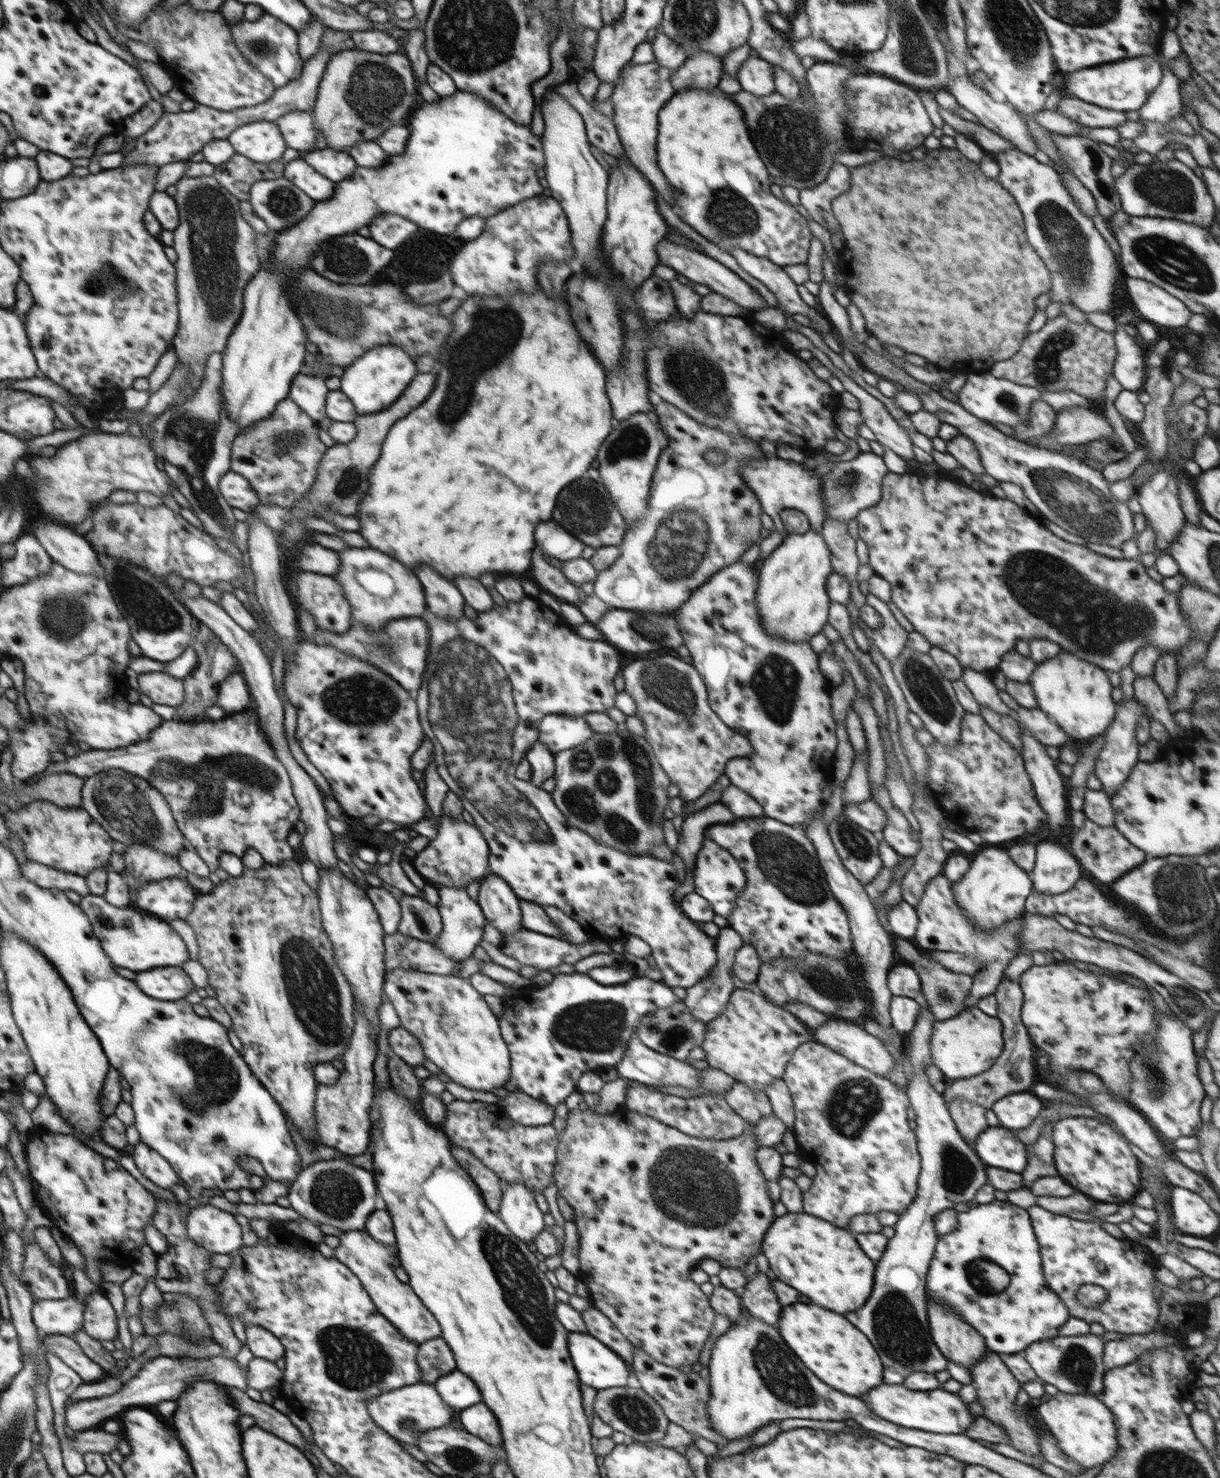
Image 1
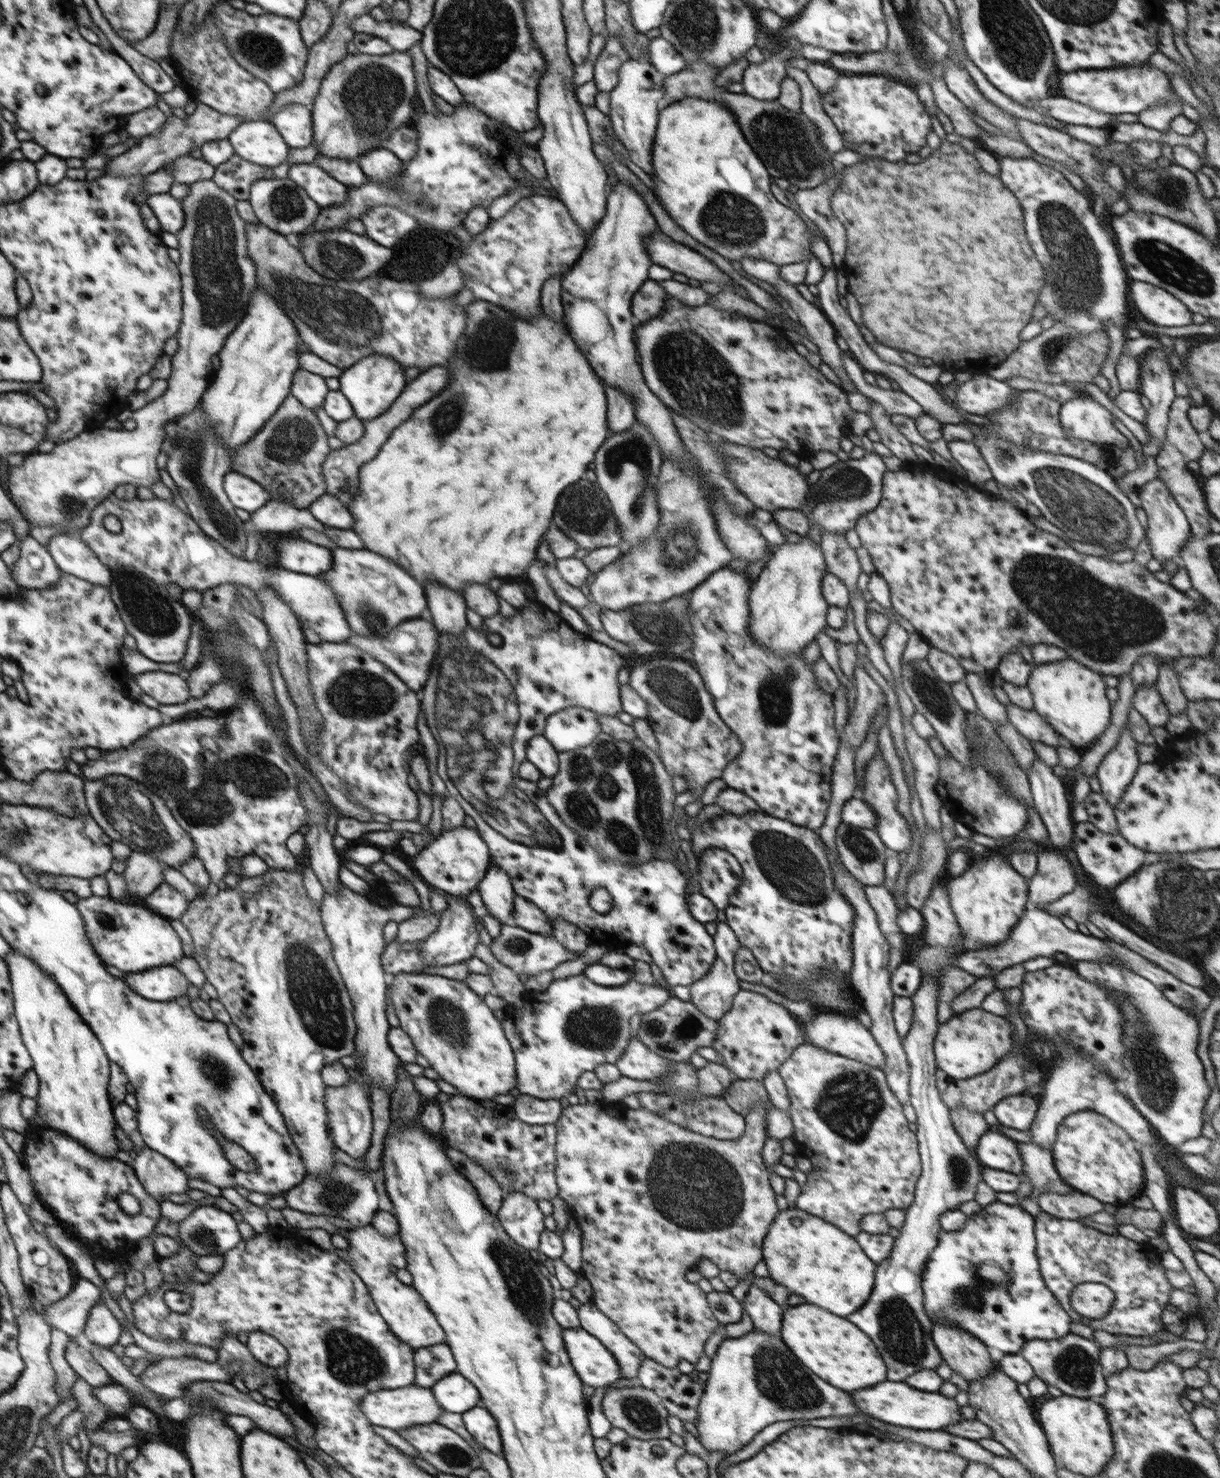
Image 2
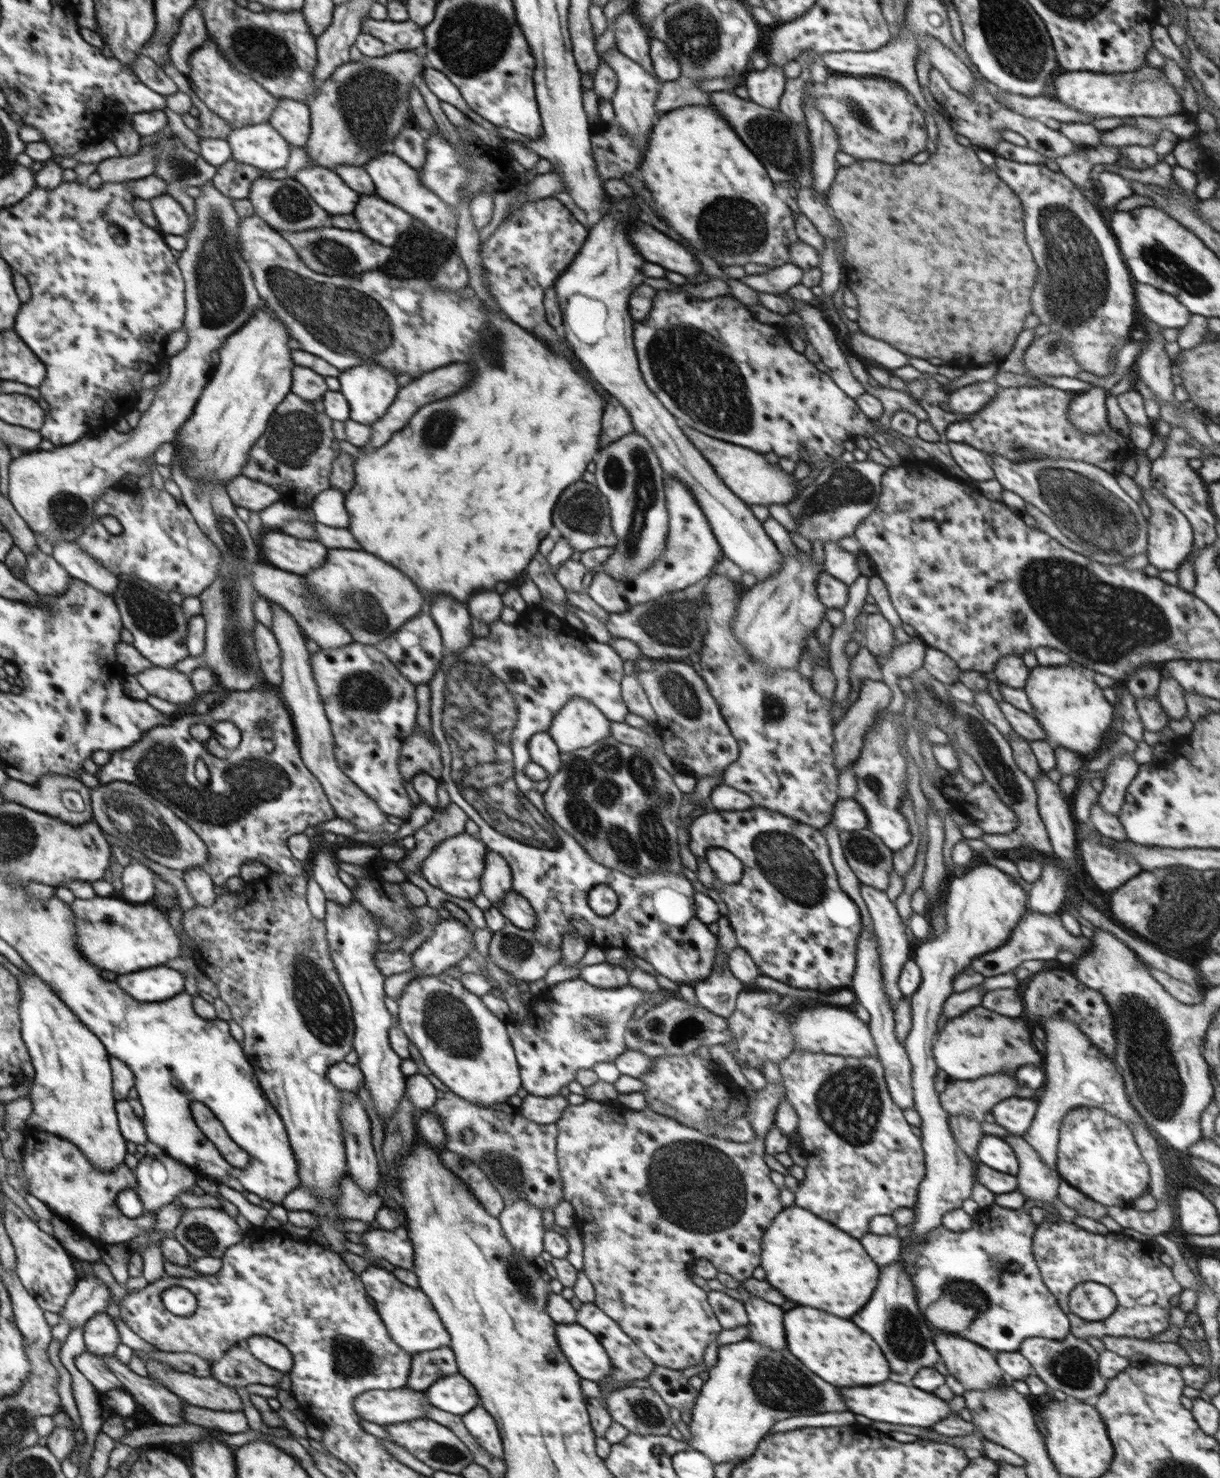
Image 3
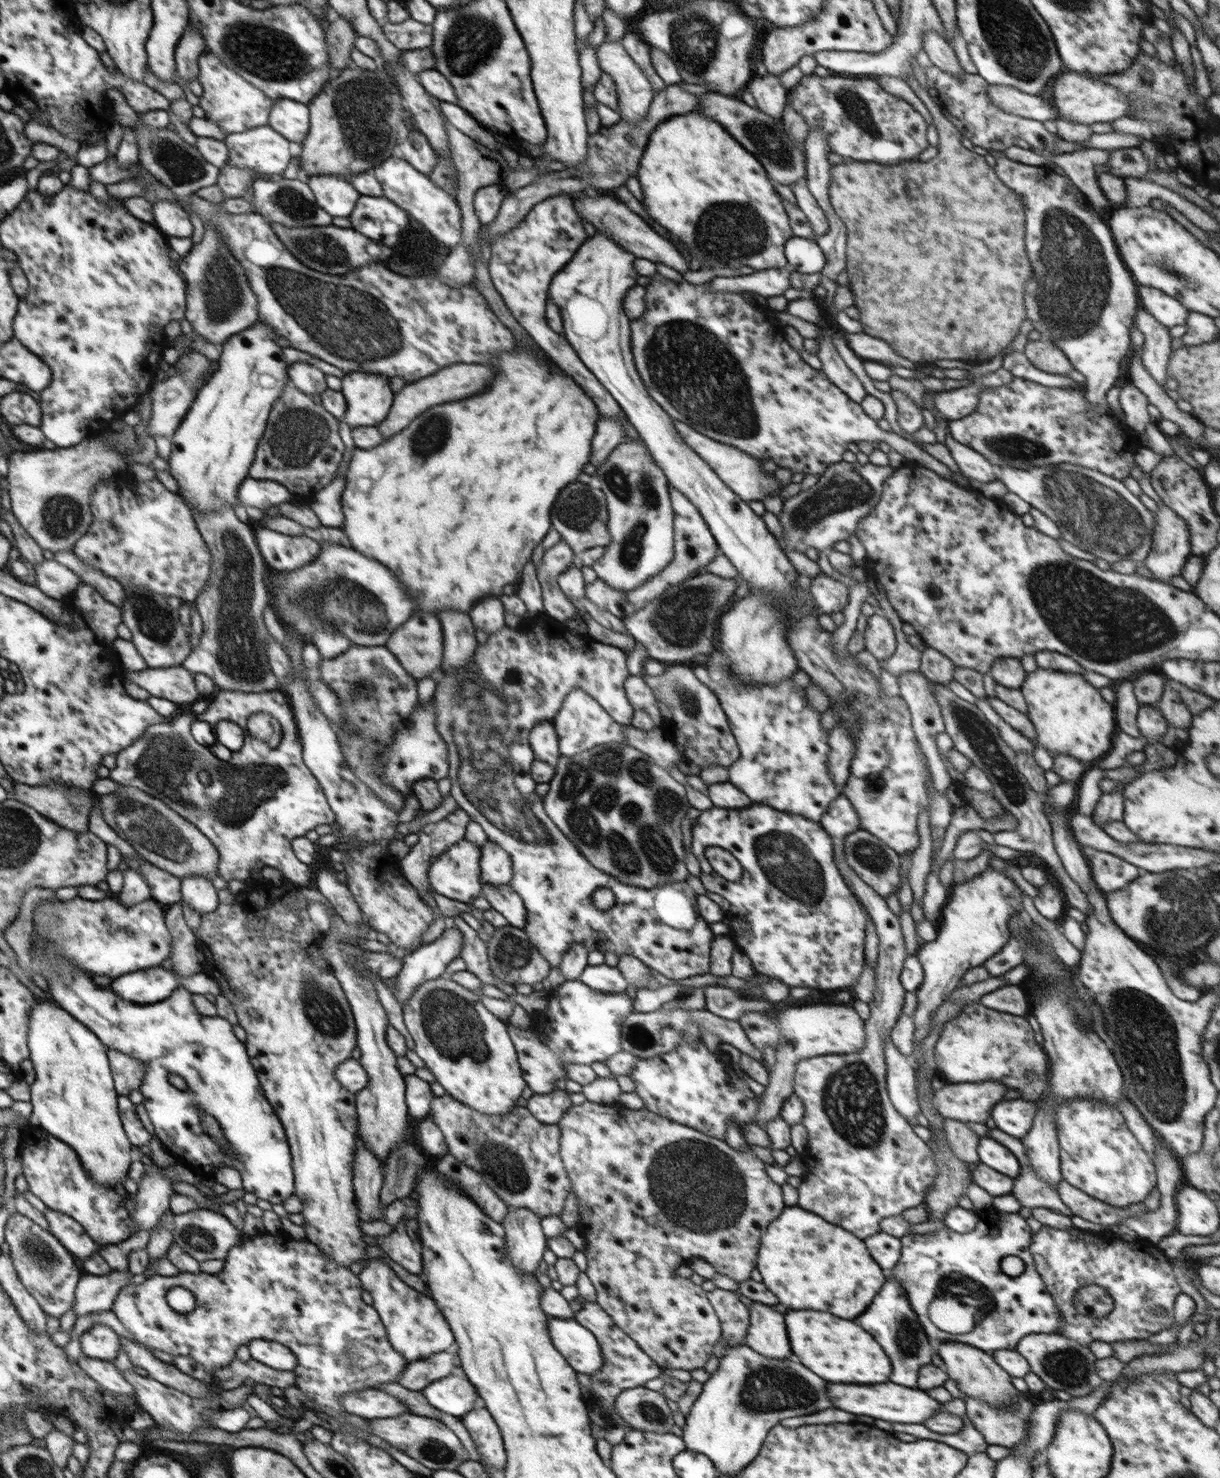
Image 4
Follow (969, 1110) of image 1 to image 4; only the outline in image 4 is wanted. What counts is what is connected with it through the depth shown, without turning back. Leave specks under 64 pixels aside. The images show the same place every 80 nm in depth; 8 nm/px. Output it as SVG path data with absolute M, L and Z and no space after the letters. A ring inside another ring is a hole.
M945 1119L944 1133L951 1151L969 1167L980 1163L977 1146L980 1136L972 1131L965 1122Z

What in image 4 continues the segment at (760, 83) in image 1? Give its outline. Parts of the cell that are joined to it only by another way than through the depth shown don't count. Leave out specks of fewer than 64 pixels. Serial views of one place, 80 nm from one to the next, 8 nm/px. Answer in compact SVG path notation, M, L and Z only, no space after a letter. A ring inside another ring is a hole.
M768 74L766 76L754 77L749 81L747 90L753 94L758 109L772 118L780 118L787 105L787 93L780 82L779 76Z

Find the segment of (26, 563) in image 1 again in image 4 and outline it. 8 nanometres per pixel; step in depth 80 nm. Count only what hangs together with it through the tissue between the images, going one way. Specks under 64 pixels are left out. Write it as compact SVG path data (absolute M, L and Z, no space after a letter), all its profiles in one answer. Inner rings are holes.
M54 559L43 560L42 564L34 564L34 569L35 586L44 594L59 601L70 596L75 588L82 583L77 572Z

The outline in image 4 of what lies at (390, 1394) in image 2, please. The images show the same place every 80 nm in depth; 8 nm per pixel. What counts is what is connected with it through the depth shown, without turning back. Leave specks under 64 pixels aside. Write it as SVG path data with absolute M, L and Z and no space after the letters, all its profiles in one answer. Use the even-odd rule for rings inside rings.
M379 1389L360 1390L340 1398L342 1409L364 1419L394 1418L402 1414L412 1414L396 1397Z

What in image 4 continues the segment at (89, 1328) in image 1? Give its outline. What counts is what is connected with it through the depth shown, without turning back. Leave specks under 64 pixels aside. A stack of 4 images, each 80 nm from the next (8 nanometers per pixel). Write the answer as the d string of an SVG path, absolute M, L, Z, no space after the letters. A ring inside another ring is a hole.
M99 1322L80 1336L83 1355L100 1361L114 1361L121 1348L119 1334L112 1326Z

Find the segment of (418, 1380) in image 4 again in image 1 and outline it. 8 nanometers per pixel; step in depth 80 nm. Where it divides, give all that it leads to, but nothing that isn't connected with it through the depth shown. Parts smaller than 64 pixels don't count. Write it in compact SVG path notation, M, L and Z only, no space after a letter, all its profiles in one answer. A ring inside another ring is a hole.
M441 1336L418 1346L417 1364L422 1375L422 1383L430 1385L434 1385L442 1376L457 1370L453 1352Z

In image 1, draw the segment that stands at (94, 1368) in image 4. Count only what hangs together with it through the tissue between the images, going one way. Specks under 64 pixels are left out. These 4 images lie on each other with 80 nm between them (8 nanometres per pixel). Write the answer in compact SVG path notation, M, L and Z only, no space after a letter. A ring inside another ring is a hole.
M52 1334L44 1338L46 1351L54 1353L72 1371L76 1372L85 1383L98 1383L108 1375L102 1367L92 1362L83 1353L82 1347L69 1335Z

